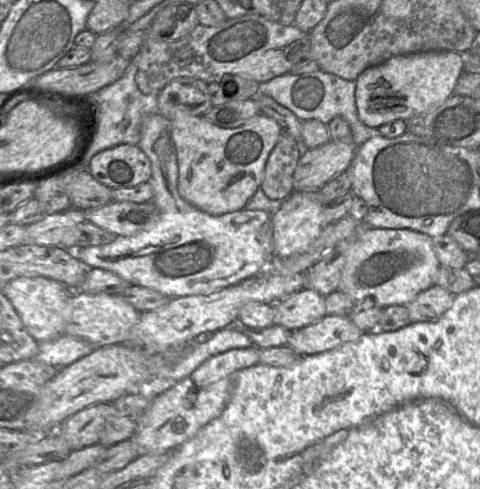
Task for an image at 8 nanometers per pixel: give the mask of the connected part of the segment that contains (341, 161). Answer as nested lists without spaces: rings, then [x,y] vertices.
[[[334,140],[314,149],[304,149],[293,175],[294,191],[317,192],[328,181],[347,170],[357,149],[354,142]]]

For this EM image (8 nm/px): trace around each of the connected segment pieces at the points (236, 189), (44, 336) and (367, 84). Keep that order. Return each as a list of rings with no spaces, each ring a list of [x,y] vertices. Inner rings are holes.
[[[262,113],[237,128],[221,128],[203,116],[188,114],[176,114],[169,123],[177,154],[179,195],[210,215],[244,209],[262,183],[266,161],[282,132],[278,123]]]
[[[42,276],[16,277],[3,284],[1,290],[37,342],[49,341],[65,333],[72,312],[73,290],[57,280]]]
[[[423,51],[394,56],[381,64],[364,70],[355,80],[355,102],[360,121],[377,129],[383,124],[409,118],[431,111],[442,105],[454,94],[456,82],[464,70],[463,55],[454,51]]]

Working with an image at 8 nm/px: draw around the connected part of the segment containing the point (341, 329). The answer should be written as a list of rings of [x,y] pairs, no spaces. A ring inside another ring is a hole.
[[[325,315],[320,320],[291,331],[287,346],[297,355],[315,355],[357,340],[363,331],[347,315]]]

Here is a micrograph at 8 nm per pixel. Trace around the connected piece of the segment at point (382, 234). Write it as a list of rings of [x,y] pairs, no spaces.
[[[367,228],[347,253],[337,291],[345,293],[356,303],[372,298],[383,309],[406,305],[435,284],[440,266],[433,238],[429,235],[407,228]]]

